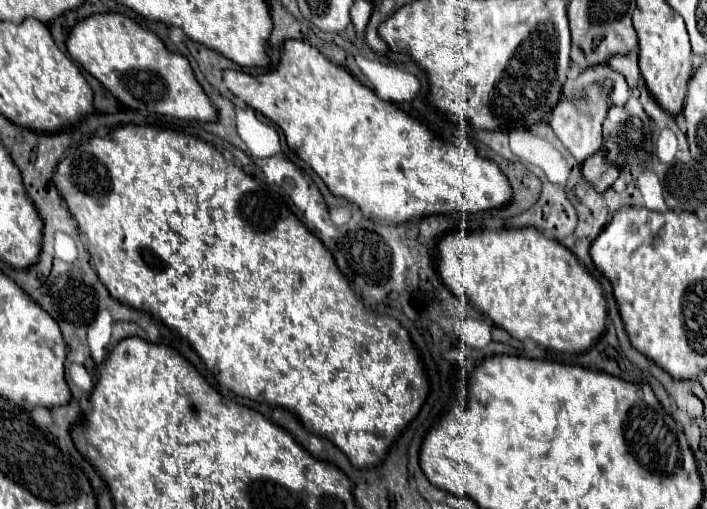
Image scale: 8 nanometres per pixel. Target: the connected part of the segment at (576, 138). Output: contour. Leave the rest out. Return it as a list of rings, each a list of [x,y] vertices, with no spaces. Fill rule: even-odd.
[[[606,84],[604,90],[600,88],[592,88],[590,96],[586,102],[576,102],[570,104],[564,98],[558,102],[558,106],[552,110],[552,120],[550,126],[554,130],[554,134],[560,138],[560,142],[570,150],[570,154],[582,164],[586,158],[590,158],[590,154],[596,154],[602,146],[602,122],[606,118],[608,112],[608,104],[604,98],[604,92],[610,88],[610,84]]]

